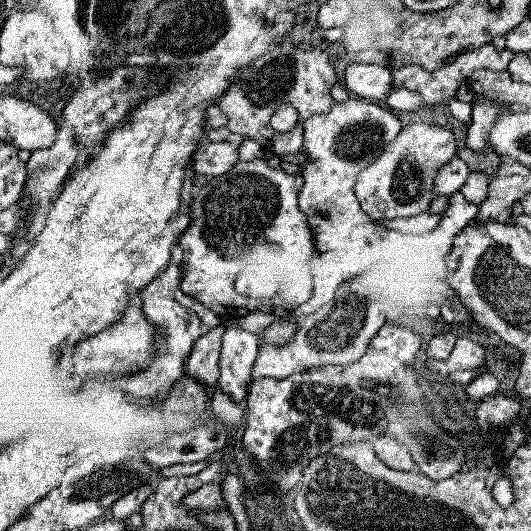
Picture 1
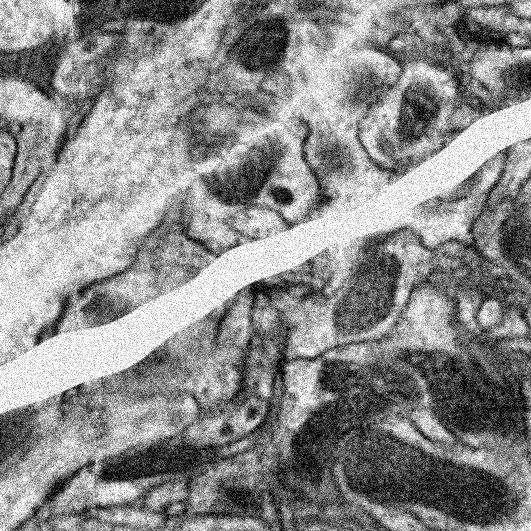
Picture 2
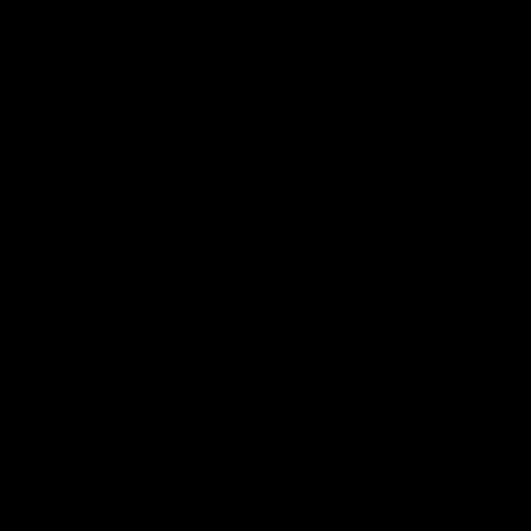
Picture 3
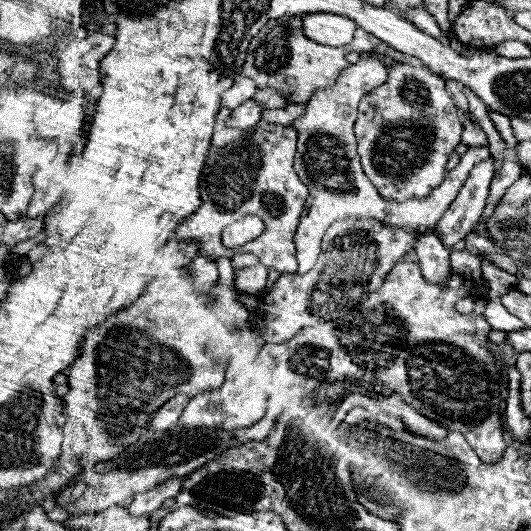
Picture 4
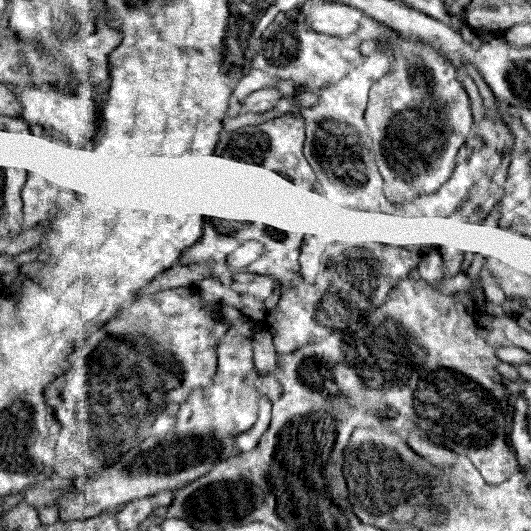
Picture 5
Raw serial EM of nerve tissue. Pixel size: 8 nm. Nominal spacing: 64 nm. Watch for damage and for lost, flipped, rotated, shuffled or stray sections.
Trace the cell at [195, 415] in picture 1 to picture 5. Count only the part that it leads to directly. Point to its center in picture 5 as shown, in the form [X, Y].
[152, 353]

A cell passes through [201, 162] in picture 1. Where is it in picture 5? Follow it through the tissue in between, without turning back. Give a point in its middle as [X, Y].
[264, 101]

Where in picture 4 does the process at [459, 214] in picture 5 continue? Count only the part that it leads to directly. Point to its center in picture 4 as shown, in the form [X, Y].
[470, 203]

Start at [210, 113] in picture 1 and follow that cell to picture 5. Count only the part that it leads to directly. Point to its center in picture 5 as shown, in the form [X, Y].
[257, 80]

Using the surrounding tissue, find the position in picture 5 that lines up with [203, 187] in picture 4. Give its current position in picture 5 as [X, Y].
[206, 220]

